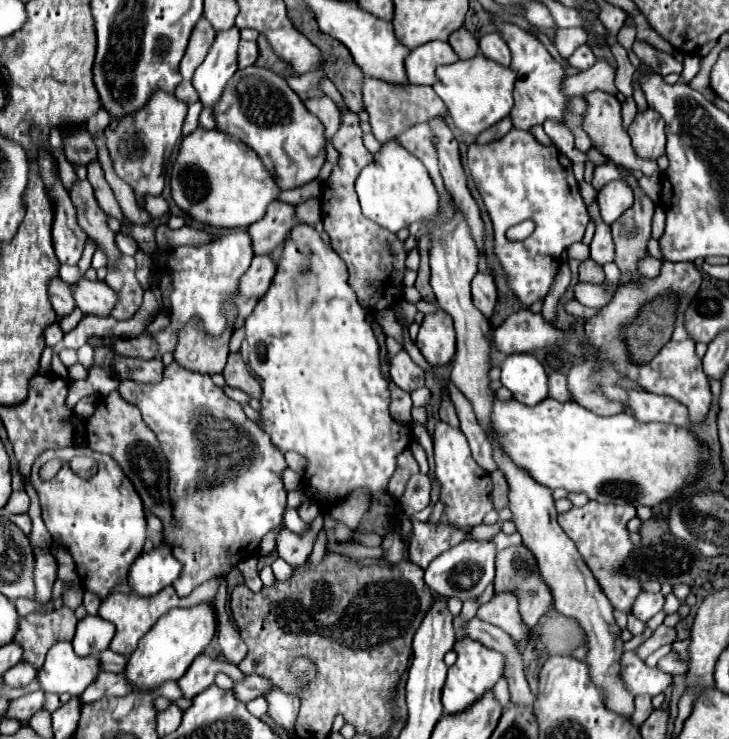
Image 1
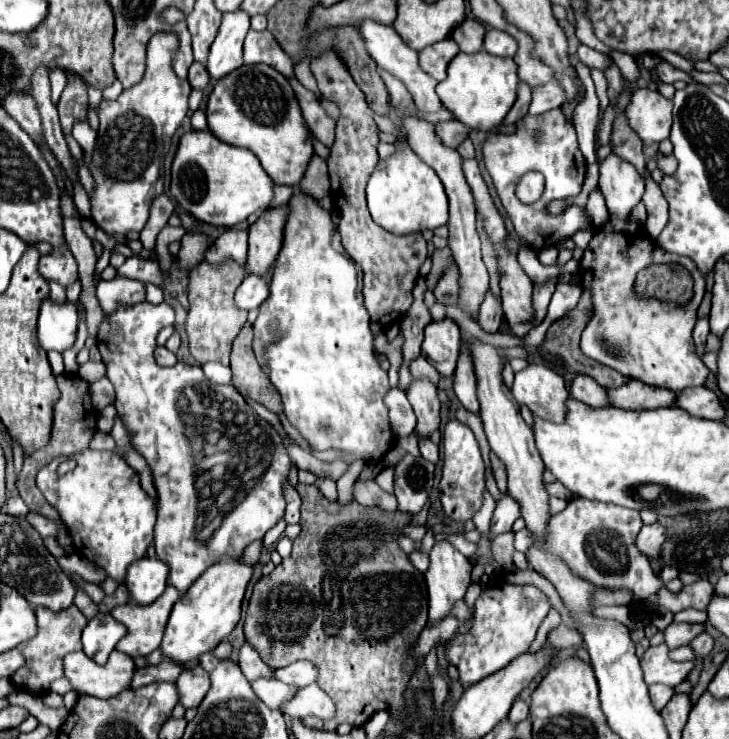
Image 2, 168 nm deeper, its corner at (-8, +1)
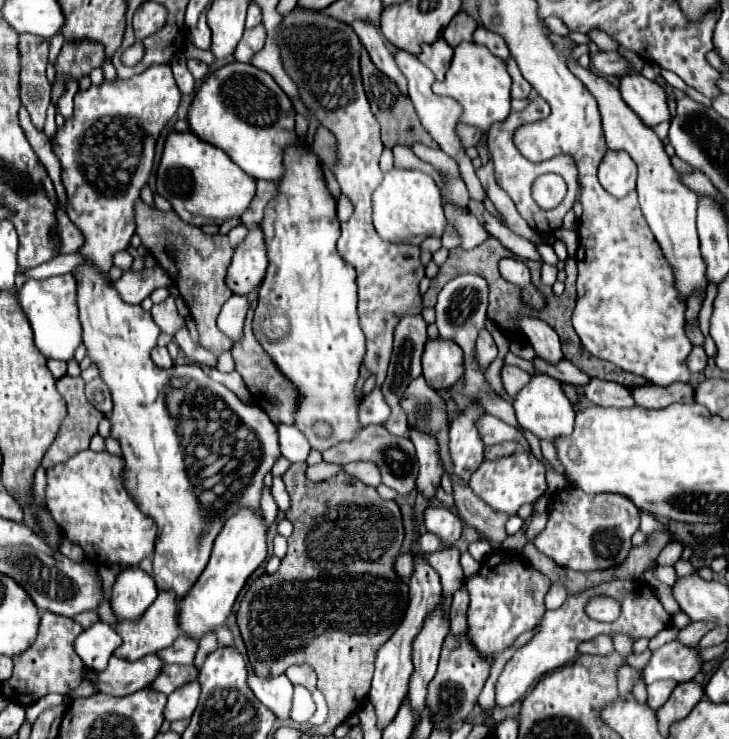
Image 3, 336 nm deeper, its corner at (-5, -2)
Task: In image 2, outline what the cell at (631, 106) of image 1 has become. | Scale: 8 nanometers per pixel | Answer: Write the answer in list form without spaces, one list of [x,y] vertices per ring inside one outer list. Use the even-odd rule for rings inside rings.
[[[612,50],[612,58],[614,58],[614,64],[620,68],[620,72],[622,72],[624,78],[628,78],[628,80],[636,80],[638,78],[638,70],[636,70],[634,56],[630,56],[626,52]]]

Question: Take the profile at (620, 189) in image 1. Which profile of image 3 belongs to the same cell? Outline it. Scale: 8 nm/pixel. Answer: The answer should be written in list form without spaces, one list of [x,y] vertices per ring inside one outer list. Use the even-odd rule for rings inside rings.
[[[607,151],[599,163],[599,183],[609,195],[623,199],[635,189],[637,165],[627,153]]]

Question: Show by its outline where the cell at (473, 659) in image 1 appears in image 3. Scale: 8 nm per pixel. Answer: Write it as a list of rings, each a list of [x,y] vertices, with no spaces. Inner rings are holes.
[[[501,551],[489,555],[481,563],[479,573],[467,581],[471,597],[467,613],[471,645],[487,659],[493,659],[505,649],[509,649],[521,633],[533,629],[537,621],[543,619],[543,597],[547,595],[549,587],[549,579],[539,571],[527,567],[517,553]]]

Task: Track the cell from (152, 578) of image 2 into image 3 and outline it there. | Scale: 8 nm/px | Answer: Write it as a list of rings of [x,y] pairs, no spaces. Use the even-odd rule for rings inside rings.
[[[129,567],[119,573],[113,585],[111,607],[119,619],[133,619],[145,613],[155,597],[157,585],[153,577],[139,567]]]

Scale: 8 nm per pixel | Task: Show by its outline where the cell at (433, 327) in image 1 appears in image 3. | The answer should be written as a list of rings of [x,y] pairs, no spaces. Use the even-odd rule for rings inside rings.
[[[437,337],[429,339],[423,349],[423,377],[433,389],[449,389],[461,379],[463,357],[455,341]]]

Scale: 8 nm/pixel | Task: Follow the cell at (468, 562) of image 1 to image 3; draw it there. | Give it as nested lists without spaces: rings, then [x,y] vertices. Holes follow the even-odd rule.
[[[517,453],[505,459],[497,461],[483,461],[481,467],[473,473],[469,487],[477,497],[481,497],[493,511],[505,513],[505,515],[517,515],[519,507],[525,503],[537,501],[541,495],[545,495],[545,467],[533,453]]]

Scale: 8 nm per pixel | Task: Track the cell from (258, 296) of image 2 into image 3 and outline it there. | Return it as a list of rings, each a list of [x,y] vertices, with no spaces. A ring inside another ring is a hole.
[[[231,295],[231,299],[223,305],[217,325],[231,341],[237,341],[237,337],[241,337],[241,329],[243,329],[247,311],[249,311],[247,295]]]

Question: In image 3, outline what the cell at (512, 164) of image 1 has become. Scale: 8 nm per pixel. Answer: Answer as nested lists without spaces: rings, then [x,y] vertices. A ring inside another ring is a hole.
[[[537,97],[537,101],[533,101],[533,105],[529,105],[529,109],[523,109],[523,111],[517,111],[517,113],[509,113],[509,117],[497,125],[493,125],[493,129],[489,129],[487,137],[489,137],[489,151],[491,151],[491,157],[493,157],[493,163],[495,163],[495,179],[497,179],[497,185],[513,199],[513,203],[517,205],[517,211],[521,213],[521,217],[527,221],[529,227],[533,227],[537,233],[551,233],[551,223],[549,223],[549,217],[547,217],[547,211],[543,211],[533,195],[531,195],[531,187],[535,183],[535,179],[539,175],[545,175],[545,173],[557,173],[565,179],[567,183],[567,195],[563,199],[563,203],[559,207],[553,209],[553,231],[557,231],[561,225],[563,225],[563,217],[565,213],[573,207],[573,201],[575,201],[575,195],[577,195],[577,163],[573,161],[573,157],[569,155],[559,155],[559,157],[553,157],[549,161],[541,161],[541,163],[531,163],[529,159],[525,159],[513,145],[513,133],[519,125],[523,123],[533,123],[533,121],[539,121],[543,117],[549,115],[549,105],[545,99]]]

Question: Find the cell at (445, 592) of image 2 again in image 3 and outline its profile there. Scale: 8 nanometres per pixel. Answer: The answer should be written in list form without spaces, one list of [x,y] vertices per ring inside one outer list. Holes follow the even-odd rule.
[[[435,505],[435,507],[427,507],[423,513],[423,523],[427,527],[427,531],[431,535],[435,535],[441,543],[443,549],[453,547],[453,543],[461,537],[461,519],[447,507]]]

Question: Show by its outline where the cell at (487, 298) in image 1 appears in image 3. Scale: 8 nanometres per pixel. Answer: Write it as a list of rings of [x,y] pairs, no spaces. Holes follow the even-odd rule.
[[[481,329],[479,337],[477,337],[475,351],[477,351],[477,363],[483,369],[489,367],[489,363],[497,357],[497,345],[495,345],[495,341],[493,341],[493,337],[491,337],[491,333],[487,329]]]

